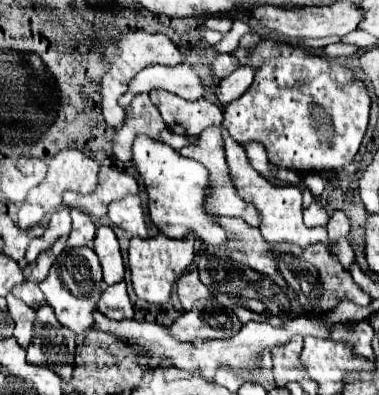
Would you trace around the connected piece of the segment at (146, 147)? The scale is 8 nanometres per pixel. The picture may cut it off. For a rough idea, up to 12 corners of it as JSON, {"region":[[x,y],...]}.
{"region":[[139,134],[133,160],[169,238],[227,234],[205,210],[209,170]]}

